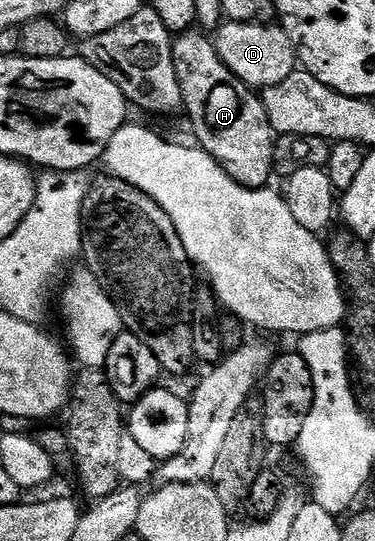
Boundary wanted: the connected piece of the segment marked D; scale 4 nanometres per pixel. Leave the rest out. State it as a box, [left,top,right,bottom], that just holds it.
[212,20,296,92]

